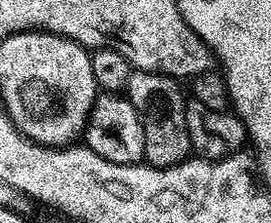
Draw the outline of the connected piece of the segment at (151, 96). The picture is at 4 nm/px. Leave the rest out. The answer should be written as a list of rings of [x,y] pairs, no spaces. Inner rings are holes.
[[[133,69],[126,97],[140,117],[144,133],[144,162],[149,166],[176,166],[187,162],[192,154],[190,132],[186,128],[186,94],[180,91],[181,83],[167,74]]]

